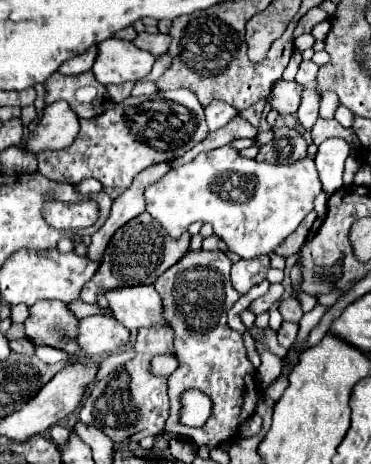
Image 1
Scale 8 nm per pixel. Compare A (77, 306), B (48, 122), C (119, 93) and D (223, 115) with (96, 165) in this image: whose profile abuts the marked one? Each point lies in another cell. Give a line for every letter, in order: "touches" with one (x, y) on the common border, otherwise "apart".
A: apart
B: touches (64, 147)
C: touches (123, 100)
D: touches (205, 120)

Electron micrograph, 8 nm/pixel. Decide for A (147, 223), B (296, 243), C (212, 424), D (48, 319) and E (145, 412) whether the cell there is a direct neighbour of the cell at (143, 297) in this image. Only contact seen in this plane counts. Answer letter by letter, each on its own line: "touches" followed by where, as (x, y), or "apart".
A: touches (129, 286)
B: apart
C: touches (162, 305)
D: apart
E: touches (153, 326)

